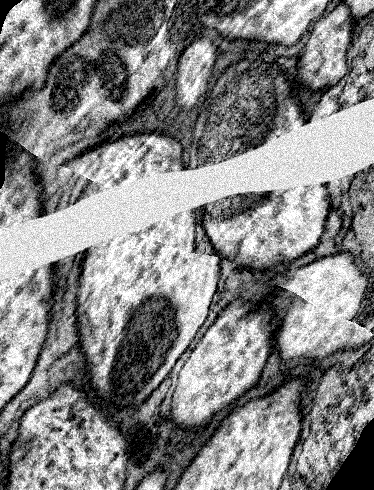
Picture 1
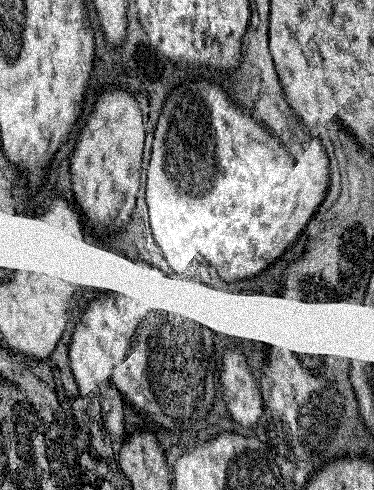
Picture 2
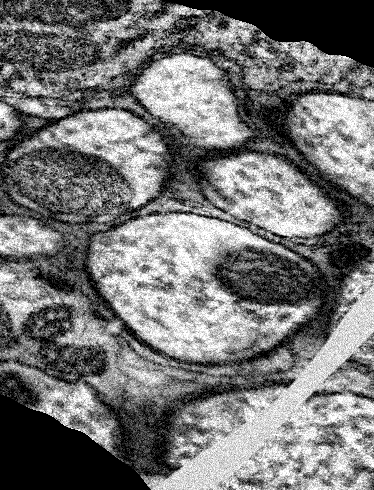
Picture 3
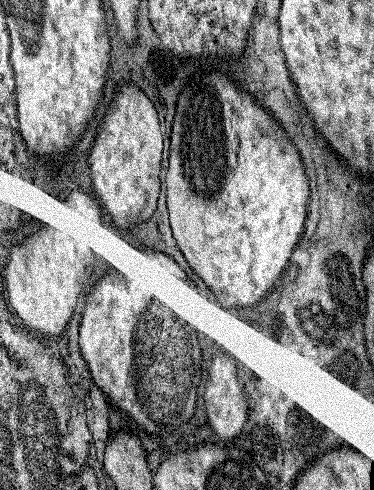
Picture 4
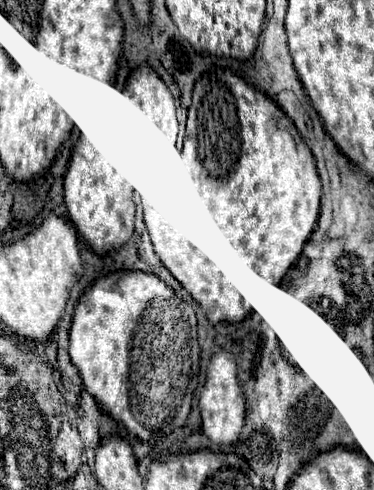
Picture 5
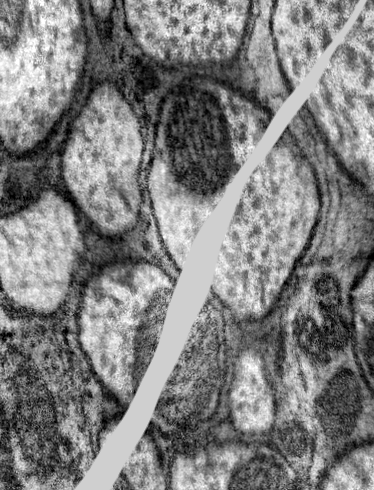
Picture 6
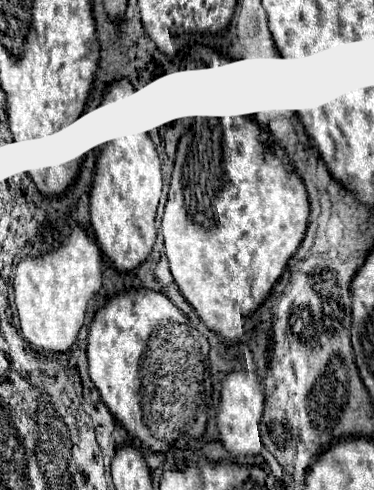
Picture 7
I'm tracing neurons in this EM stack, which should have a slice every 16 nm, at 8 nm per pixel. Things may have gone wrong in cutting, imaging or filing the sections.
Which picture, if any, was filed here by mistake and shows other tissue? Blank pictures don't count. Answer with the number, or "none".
none

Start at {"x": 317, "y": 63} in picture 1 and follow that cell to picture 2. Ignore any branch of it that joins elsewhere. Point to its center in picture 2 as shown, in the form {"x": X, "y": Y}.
{"x": 140, "y": 459}

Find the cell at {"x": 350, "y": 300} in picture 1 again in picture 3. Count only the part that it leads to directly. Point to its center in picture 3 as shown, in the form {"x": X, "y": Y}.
{"x": 187, "y": 94}

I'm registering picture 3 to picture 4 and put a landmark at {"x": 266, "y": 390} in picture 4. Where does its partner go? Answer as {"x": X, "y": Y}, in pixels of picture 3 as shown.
{"x": 21, "y": 282}

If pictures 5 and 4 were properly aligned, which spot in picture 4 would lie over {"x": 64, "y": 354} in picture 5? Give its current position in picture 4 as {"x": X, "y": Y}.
{"x": 75, "y": 347}

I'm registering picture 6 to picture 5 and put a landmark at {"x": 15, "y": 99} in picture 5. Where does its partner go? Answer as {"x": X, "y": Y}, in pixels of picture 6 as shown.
{"x": 10, "y": 83}

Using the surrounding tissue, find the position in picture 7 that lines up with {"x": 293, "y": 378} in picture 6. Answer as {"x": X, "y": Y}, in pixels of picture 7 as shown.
{"x": 283, "y": 370}

